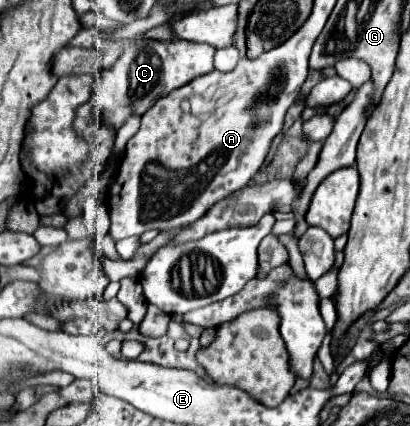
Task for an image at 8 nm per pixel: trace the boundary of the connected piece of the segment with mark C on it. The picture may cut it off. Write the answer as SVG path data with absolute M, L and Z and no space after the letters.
M137 38L121 52L121 56L111 68L95 74L95 86L89 100L93 104L95 122L101 126L109 126L117 132L127 118L143 116L159 98L167 96L175 88L185 86L193 78L211 72L213 54L215 48L207 44L191 44L185 40L171 42Z

